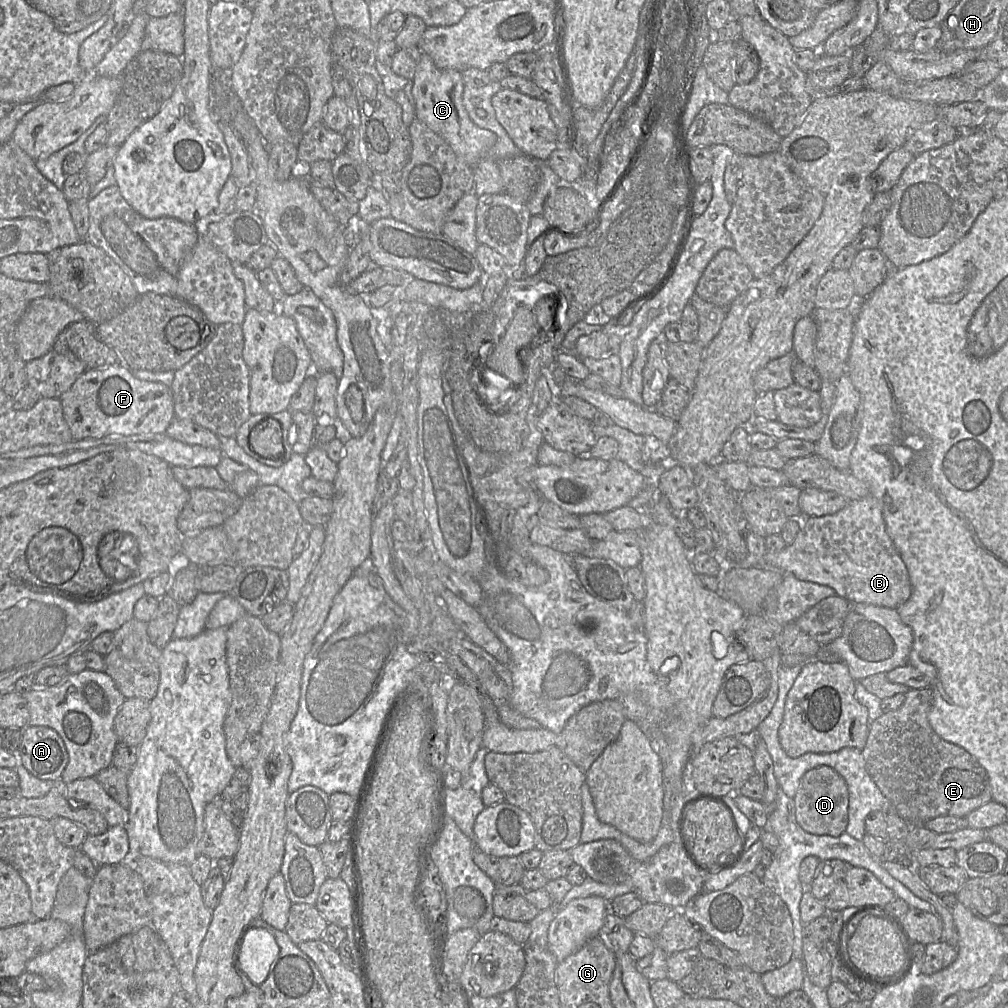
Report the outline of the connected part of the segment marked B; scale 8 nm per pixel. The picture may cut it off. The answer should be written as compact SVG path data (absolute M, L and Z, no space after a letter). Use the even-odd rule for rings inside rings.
M871 494L850 501L834 514L803 517L802 526L792 544L778 552L767 550L764 564L783 573L792 573L797 579L826 585L836 594L852 603L865 603L888 608L898 608L912 593L907 567L888 535L881 502Z

